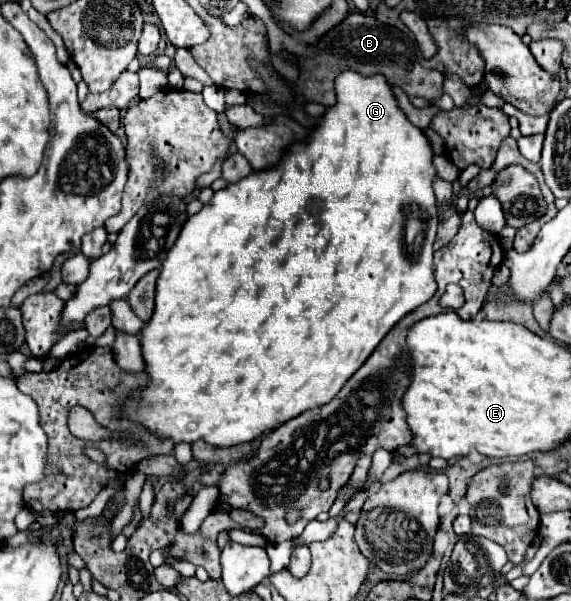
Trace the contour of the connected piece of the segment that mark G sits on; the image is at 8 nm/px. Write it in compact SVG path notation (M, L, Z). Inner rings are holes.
M343 71L335 77L335 95L337 103L325 109L323 117L307 139L293 143L277 165L265 171L251 171L241 181L215 191L211 201L185 221L179 239L171 247L157 279L155 313L139 333L145 369L151 381L145 391L137 391L133 395L125 409L131 419L141 421L151 431L157 431L159 437L171 437L175 443L193 443L197 439L205 439L211 445L231 447L257 439L263 431L273 429L303 411L329 403L329 399L339 393L345 381L365 363L365 359L389 333L389 329L407 313L423 305L437 291L433 277L433 241L437 233L437 203L433 195L433 181L437 179L437 169L433 165L431 141L399 109L393 87L385 83L381 75L363 77L353 71ZM411 203L425 211L429 219L423 247L417 259L409 259L409 255L405 255L405 239L401 239L401 235L405 235L405 205Z

